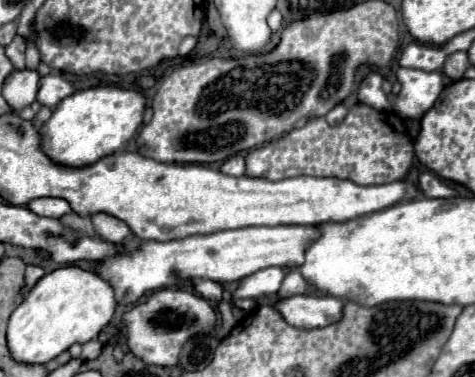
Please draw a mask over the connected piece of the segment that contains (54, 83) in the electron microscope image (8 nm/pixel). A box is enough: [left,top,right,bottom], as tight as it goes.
[37,73,75,107]

